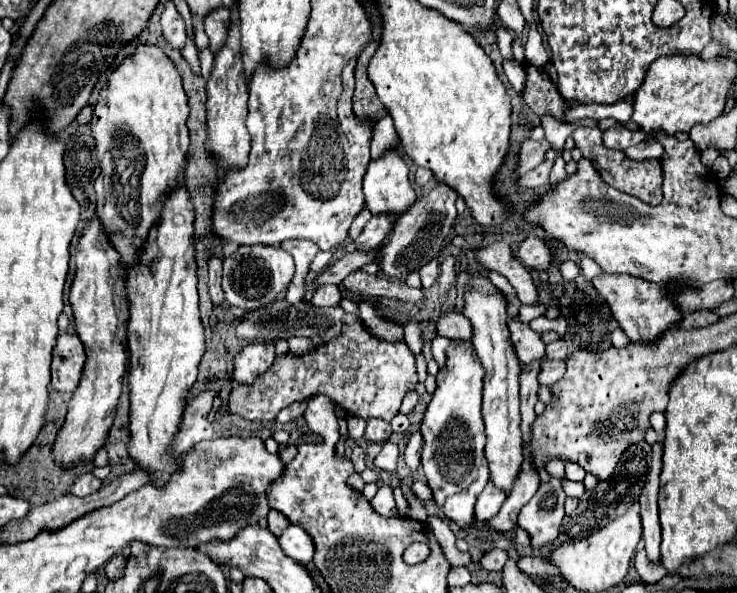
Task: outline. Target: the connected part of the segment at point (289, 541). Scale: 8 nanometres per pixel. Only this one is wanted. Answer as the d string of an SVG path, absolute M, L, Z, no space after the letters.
M288 526L284 534L278 538L280 546L286 550L290 558L294 558L300 564L308 564L314 558L314 542L308 532L304 532L300 526Z

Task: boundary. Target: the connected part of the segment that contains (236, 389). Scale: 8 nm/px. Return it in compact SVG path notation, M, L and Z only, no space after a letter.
M344 314L344 326L338 338L332 338L302 356L292 352L276 356L274 364L252 384L236 382L232 386L228 406L232 414L246 420L274 420L276 414L292 402L324 394L354 416L390 422L398 414L404 394L416 388L416 384L416 360L404 340L386 342L376 338L356 314Z

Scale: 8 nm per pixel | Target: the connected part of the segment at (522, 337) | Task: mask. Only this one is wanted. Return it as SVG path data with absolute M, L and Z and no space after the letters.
M518 316L514 320L510 320L508 326L510 326L512 342L516 346L516 354L522 364L532 364L532 362L544 358L544 342L540 340L540 336L536 332L530 330L530 326L520 324Z

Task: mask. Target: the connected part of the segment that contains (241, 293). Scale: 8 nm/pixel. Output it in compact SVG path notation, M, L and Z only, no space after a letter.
M264 244L240 246L234 254L226 256L222 264L224 264L222 290L226 294L226 302L246 312L272 304L282 292L286 292L294 276L292 256L276 246L264 246Z

